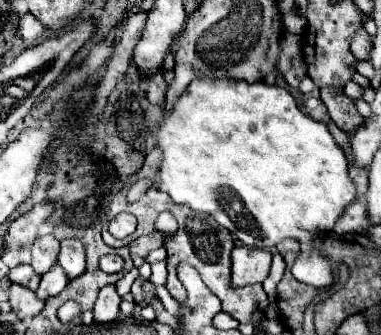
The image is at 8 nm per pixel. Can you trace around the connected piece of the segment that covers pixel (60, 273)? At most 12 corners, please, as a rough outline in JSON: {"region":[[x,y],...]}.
{"region":[[54,264],[42,274],[36,294],[56,296],[68,284],[66,272]]}

